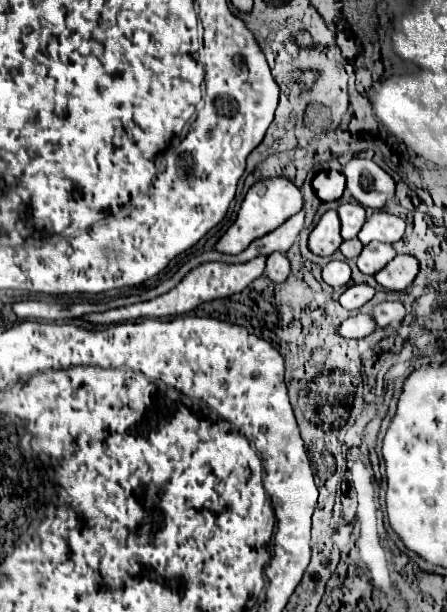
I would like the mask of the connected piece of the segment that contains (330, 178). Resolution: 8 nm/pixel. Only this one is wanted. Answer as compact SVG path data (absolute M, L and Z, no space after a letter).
M336 170L330 172L318 172L316 178L312 180L312 188L316 192L316 196L322 202L332 202L332 200L340 200L342 192L344 192L344 176Z

